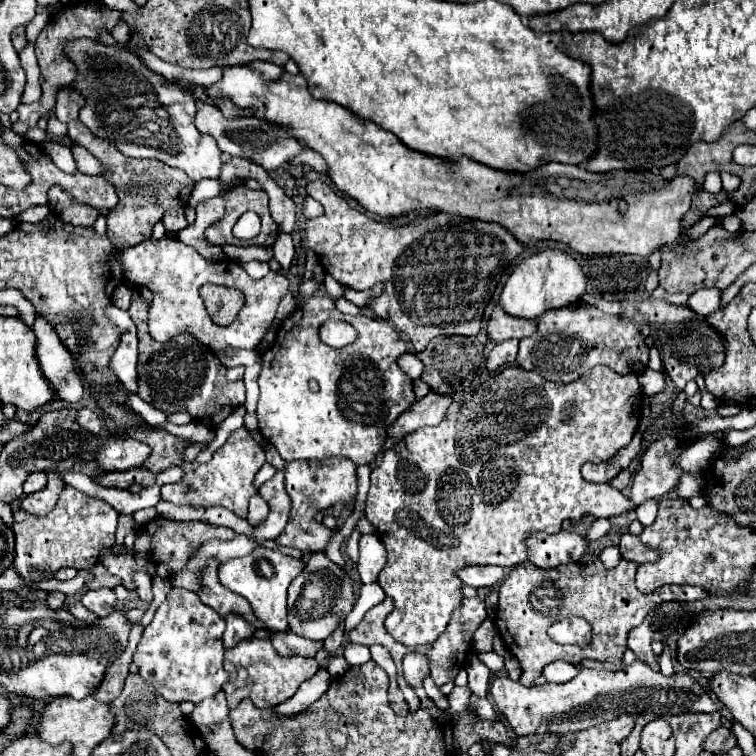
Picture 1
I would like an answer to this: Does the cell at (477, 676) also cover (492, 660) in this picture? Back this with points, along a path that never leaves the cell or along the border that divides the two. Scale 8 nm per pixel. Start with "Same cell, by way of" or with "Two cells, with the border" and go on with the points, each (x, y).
Two cells, with the border (476, 653), (477, 657), (480, 659), (480, 662), (482, 662), (483, 665), (486, 665), (491, 670), (491, 673)

